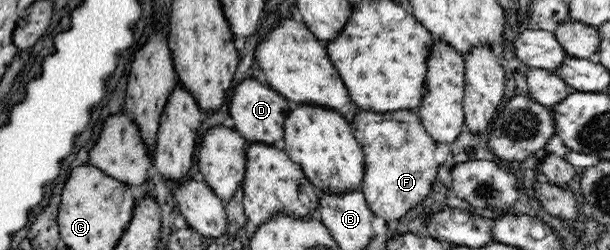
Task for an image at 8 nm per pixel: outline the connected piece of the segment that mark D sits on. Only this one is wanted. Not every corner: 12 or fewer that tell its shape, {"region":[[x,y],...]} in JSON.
{"region":[[256,78],[238,83],[229,115],[248,144],[284,137],[292,103]]}

